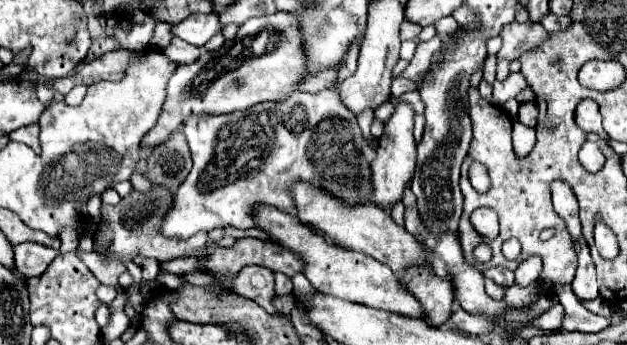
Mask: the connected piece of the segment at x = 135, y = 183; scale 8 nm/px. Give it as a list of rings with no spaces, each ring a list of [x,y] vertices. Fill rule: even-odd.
[[[136,172],[132,174],[130,181],[134,189],[141,193],[148,193],[152,190],[151,182]]]

